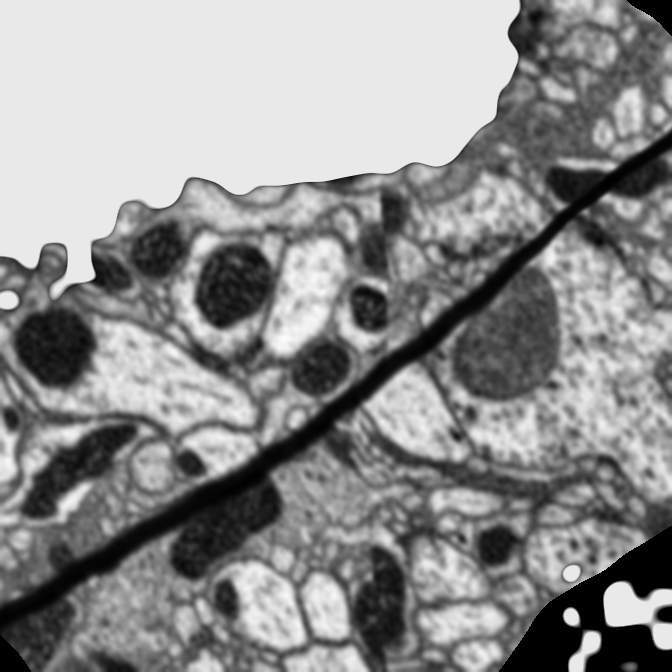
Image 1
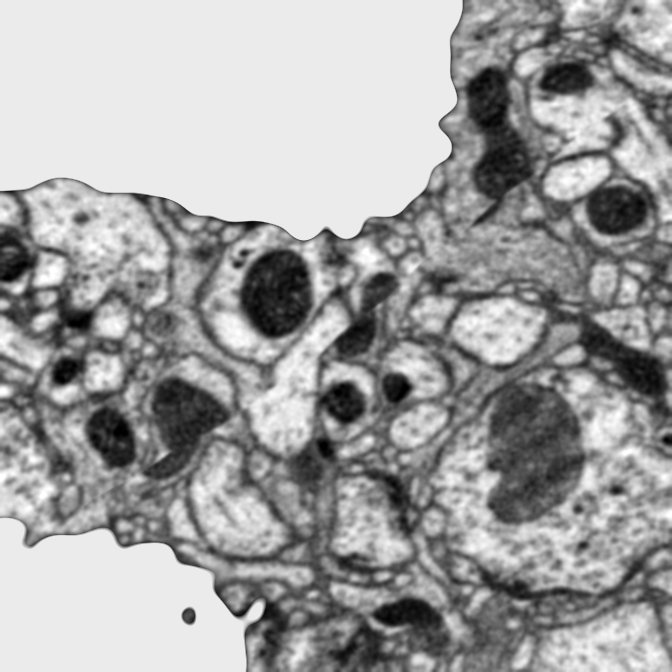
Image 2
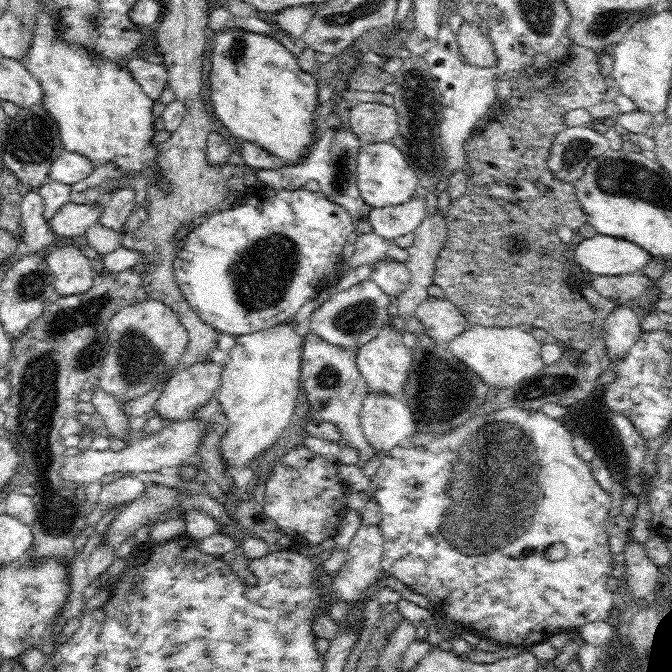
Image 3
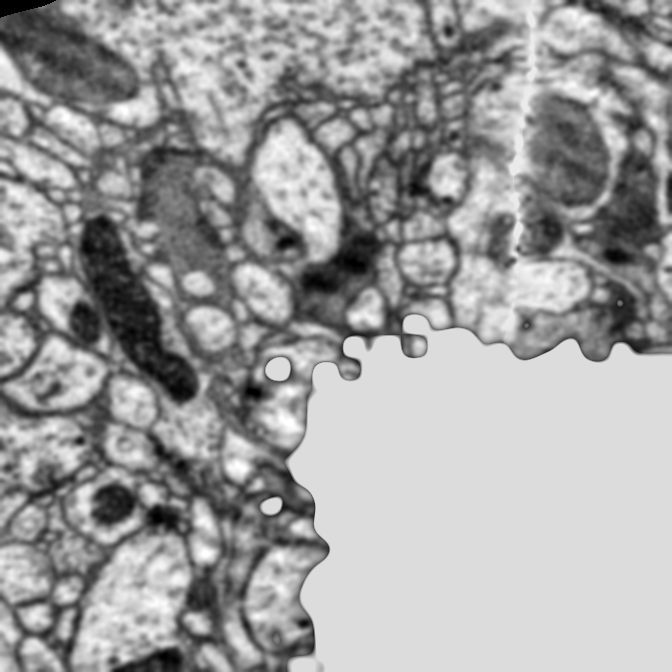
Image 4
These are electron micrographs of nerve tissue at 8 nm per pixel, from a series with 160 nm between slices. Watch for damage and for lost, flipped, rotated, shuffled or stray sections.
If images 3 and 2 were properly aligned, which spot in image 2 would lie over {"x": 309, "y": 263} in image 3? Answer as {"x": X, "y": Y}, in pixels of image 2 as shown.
{"x": 317, "y": 272}

